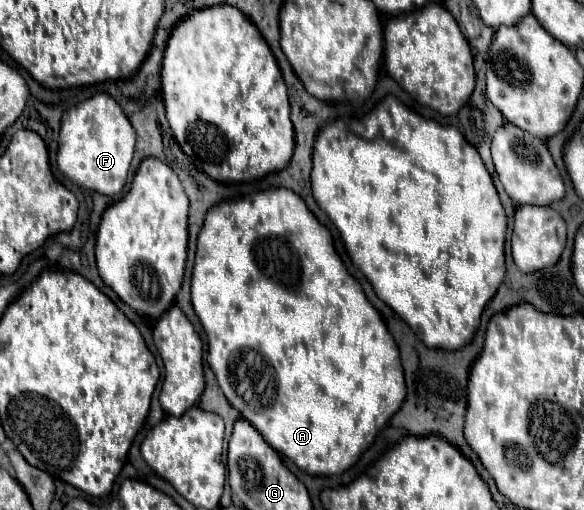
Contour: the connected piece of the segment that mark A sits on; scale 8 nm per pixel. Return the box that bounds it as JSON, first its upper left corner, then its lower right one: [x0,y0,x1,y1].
[191,188,405,476]

